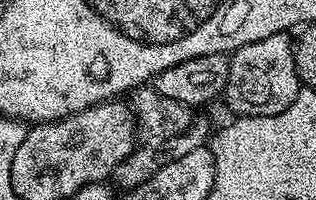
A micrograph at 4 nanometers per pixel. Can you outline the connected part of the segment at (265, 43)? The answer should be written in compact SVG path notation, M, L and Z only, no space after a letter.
M277 32L268 38L260 38L260 42L238 48L230 56L224 101L235 117L280 114L292 106L299 91L298 63L294 60L294 44L287 33Z

